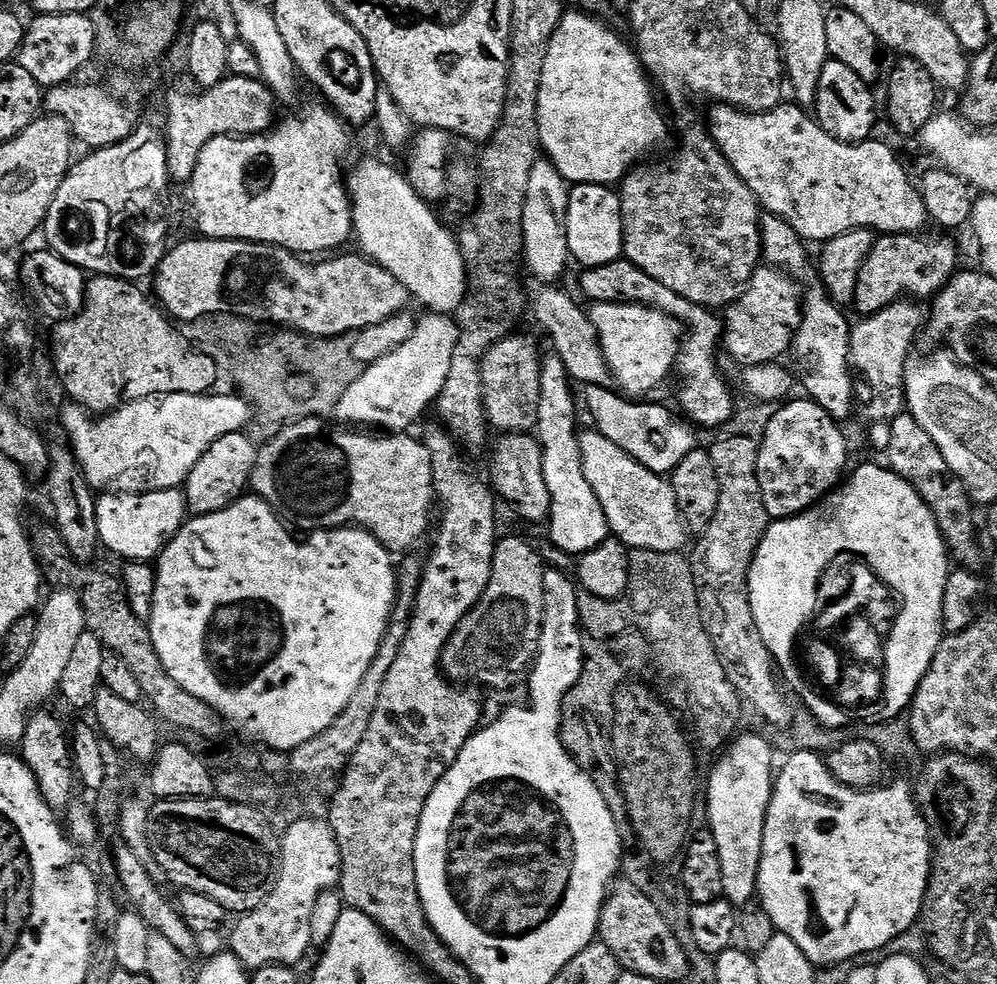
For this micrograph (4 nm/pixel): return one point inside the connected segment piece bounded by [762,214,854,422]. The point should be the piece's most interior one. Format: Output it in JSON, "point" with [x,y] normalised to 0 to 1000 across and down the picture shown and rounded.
{"point":[825,350]}

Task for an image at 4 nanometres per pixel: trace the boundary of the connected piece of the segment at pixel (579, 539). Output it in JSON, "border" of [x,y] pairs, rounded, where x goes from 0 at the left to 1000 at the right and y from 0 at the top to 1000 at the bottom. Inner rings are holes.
{"border":[[[552,358],[543,365],[542,379],[544,396],[538,441],[545,455],[545,482],[554,508],[554,520],[550,527],[552,547],[562,560],[583,565],[611,548],[613,535],[606,515],[603,514],[596,496],[588,486],[584,470],[580,417],[569,372],[557,358]]]}

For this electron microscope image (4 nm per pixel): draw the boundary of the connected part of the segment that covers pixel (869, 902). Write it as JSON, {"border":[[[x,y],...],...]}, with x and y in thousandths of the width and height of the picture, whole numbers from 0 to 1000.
{"border":[[[811,762],[811,763],[795,763],[793,765],[794,769],[786,776],[786,782],[781,782],[780,790],[776,795],[776,802],[774,805],[774,815],[773,819],[770,821],[770,831],[769,831],[769,843],[767,846],[766,854],[766,868],[765,876],[762,881],[762,900],[760,903],[761,916],[767,921],[770,928],[775,933],[775,939],[778,943],[785,948],[785,950],[790,951],[806,968],[808,970],[810,976],[813,976],[815,981],[818,982],[847,982],[852,978],[850,976],[855,976],[858,972],[867,972],[870,967],[879,967],[882,963],[887,963],[890,961],[894,955],[899,955],[902,953],[906,947],[911,947],[919,939],[919,934],[924,934],[925,928],[929,923],[929,916],[931,914],[931,900],[935,896],[935,884],[937,881],[937,850],[935,854],[935,846],[931,842],[931,833],[929,830],[923,826],[923,821],[919,818],[919,813],[915,810],[915,801],[911,797],[895,797],[892,801],[887,801],[888,799],[880,799],[877,801],[872,801],[870,803],[860,803],[853,800],[852,797],[848,797],[838,785],[835,784],[830,778],[829,771],[821,763]]]}

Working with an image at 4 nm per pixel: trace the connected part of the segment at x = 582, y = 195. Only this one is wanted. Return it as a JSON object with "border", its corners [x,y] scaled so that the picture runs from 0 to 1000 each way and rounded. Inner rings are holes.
{"border":[[[579,187],[570,198],[569,250],[571,259],[585,271],[599,272],[623,263],[626,253],[626,222],[621,196],[607,187]]]}

